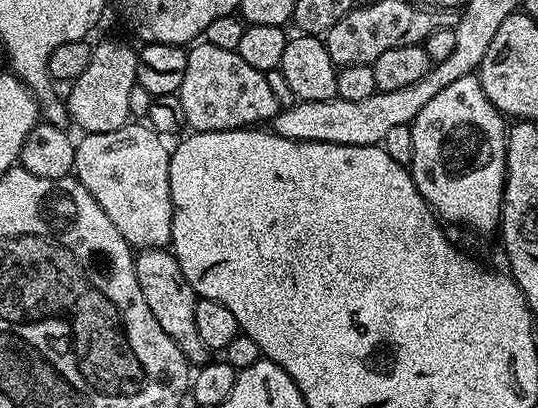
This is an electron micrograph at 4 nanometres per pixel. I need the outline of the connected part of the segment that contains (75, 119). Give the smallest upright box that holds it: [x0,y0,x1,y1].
[67,41,138,133]

